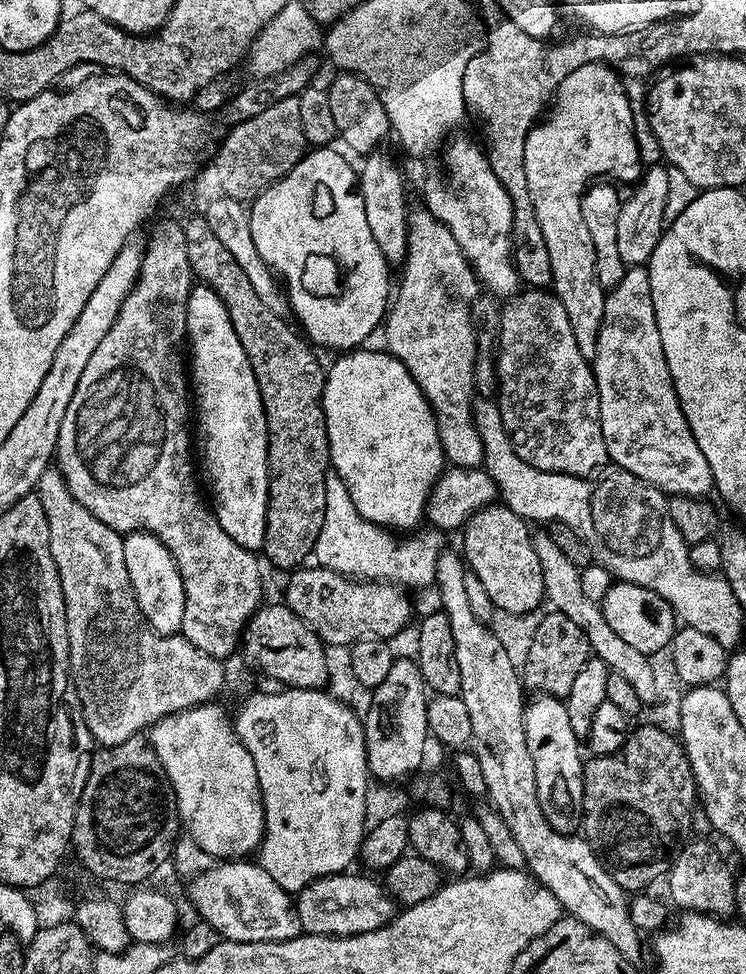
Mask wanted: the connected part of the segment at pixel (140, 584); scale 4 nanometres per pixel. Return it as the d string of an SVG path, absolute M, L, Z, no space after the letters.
M129 532L123 537L123 541L126 574L130 574L130 586L134 586L134 598L145 624L159 636L177 635L182 629L186 594L176 560L170 550L166 550L163 542L148 532Z

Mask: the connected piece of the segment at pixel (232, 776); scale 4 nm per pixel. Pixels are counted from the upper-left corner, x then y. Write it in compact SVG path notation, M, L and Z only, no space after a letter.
M219 703L200 704L189 711L180 712L177 716L167 716L155 725L150 732L150 743L164 762L164 769L177 797L192 796L196 792L196 784L200 784L200 793L196 796L196 805L192 812L198 819L192 824L191 839L200 851L209 858L219 858L221 861L248 858L261 847L264 831L264 801L260 798L260 783L258 770L254 770L254 758L250 758L250 750L239 742L224 744L220 748L204 747L206 740L214 736L214 730L221 728L224 722L224 712Z

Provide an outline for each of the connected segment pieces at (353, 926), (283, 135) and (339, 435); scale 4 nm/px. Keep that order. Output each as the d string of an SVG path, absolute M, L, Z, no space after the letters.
M352 874L323 876L307 884L295 897L296 913L305 933L329 938L363 936L384 927L397 915L398 908L391 895L385 894L382 888L380 893L379 886L371 884L364 876L348 875Z
M294 96L276 100L265 112L236 124L216 158L216 176L223 195L243 204L251 203L304 158L308 143L302 132L300 105Z
M368 346L348 350L327 369L324 378L324 421L328 435L331 471L350 490L354 506L371 524L392 528L412 528L426 512L428 496L441 472L445 471L444 451L438 438L436 415L422 394L418 382L387 350L371 352Z

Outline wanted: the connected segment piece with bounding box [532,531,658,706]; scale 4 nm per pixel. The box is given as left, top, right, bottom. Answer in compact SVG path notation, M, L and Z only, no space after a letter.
M547 531L536 532L532 537L534 554L538 554L538 566L542 566L542 582L544 583L544 595L548 602L552 602L552 608L557 613L570 618L572 622L577 623L587 636L587 642L591 653L599 660L606 662L608 668L624 678L629 679L630 686L638 693L638 698L643 705L654 702L658 698L658 682L656 672L644 652L635 650L627 645L618 637L618 634L611 629L610 624L606 622L605 614L601 605L592 600L588 600L586 593L580 589L581 569L576 567L566 554L558 548L558 542Z

